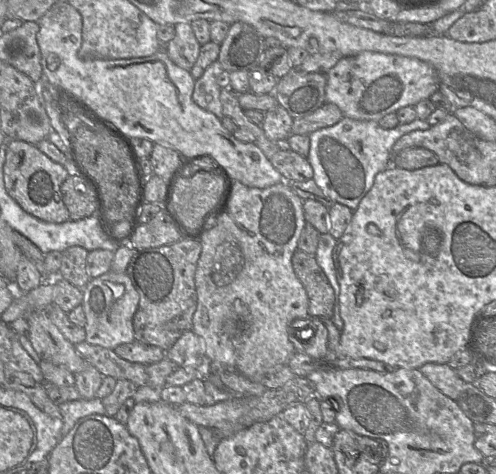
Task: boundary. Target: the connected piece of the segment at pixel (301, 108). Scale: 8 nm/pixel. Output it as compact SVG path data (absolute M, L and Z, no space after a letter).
M294 67L278 80L273 94L293 119L307 116L326 103L326 75Z

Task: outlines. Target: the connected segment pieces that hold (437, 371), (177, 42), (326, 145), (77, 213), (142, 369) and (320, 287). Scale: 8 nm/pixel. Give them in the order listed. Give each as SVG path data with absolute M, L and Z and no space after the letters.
M425 363L419 368L420 372L443 394L457 400L466 389L467 383L462 380L455 369L447 363Z
M189 23L175 24L174 29L175 36L165 45L165 50L172 62L190 72L198 59L201 44Z
M343 116L336 124L316 130L309 135L310 148L306 157L313 169L313 178L325 198L355 211L373 185L375 176L392 163L394 143L413 130L426 130L430 124L416 118L409 123L399 123L391 129L382 128L374 120L355 120Z
M69 175L61 184L60 191L70 220L78 221L97 215L99 195L95 188L80 175Z
M84 341L75 345L77 352L103 376L129 380L137 387L149 385L146 366L119 357L113 350Z
M296 250L292 265L309 298L309 317L331 319L334 313L334 290L315 256Z

